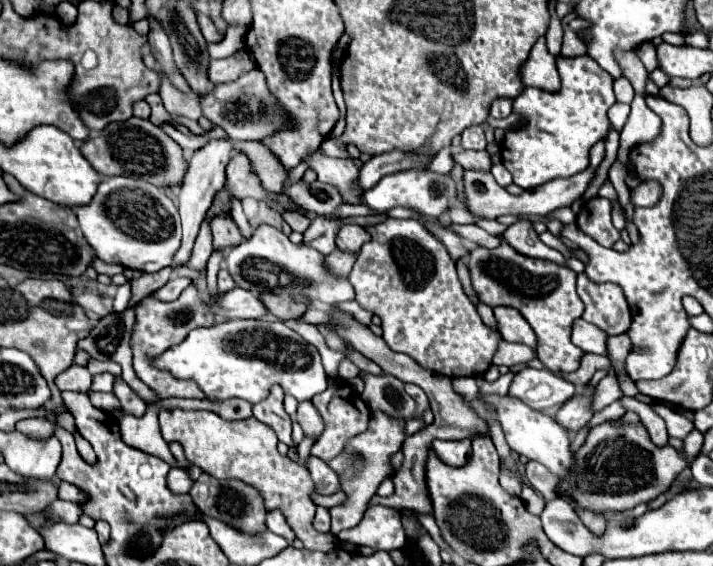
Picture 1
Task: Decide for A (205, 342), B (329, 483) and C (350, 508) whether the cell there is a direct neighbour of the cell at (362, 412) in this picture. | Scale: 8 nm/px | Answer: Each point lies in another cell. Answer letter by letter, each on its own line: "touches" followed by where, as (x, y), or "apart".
A: touches (320, 392)
B: touches (318, 457)
C: touches (352, 438)

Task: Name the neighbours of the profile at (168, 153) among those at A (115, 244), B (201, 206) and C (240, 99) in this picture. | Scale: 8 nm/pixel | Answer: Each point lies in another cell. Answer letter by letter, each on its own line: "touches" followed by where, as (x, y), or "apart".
A: touches (135, 177)
B: touches (184, 174)
C: apart

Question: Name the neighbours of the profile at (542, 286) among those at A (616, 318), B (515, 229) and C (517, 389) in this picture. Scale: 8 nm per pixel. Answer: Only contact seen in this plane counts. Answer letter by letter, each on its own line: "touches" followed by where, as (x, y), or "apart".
A: touches (579, 295)
B: touches (530, 256)
C: touches (550, 369)

